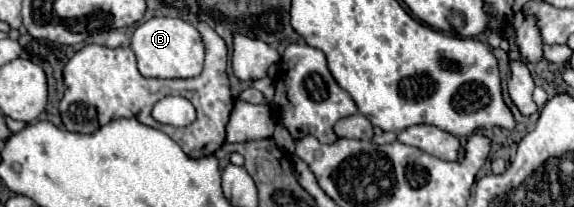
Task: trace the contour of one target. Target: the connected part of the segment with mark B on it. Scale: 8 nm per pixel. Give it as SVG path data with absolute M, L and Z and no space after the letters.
M153 17L139 25L131 39L131 49L137 55L139 73L143 77L159 77L159 79L177 79L177 77L197 77L203 69L203 43L199 31L179 19L179 17Z

